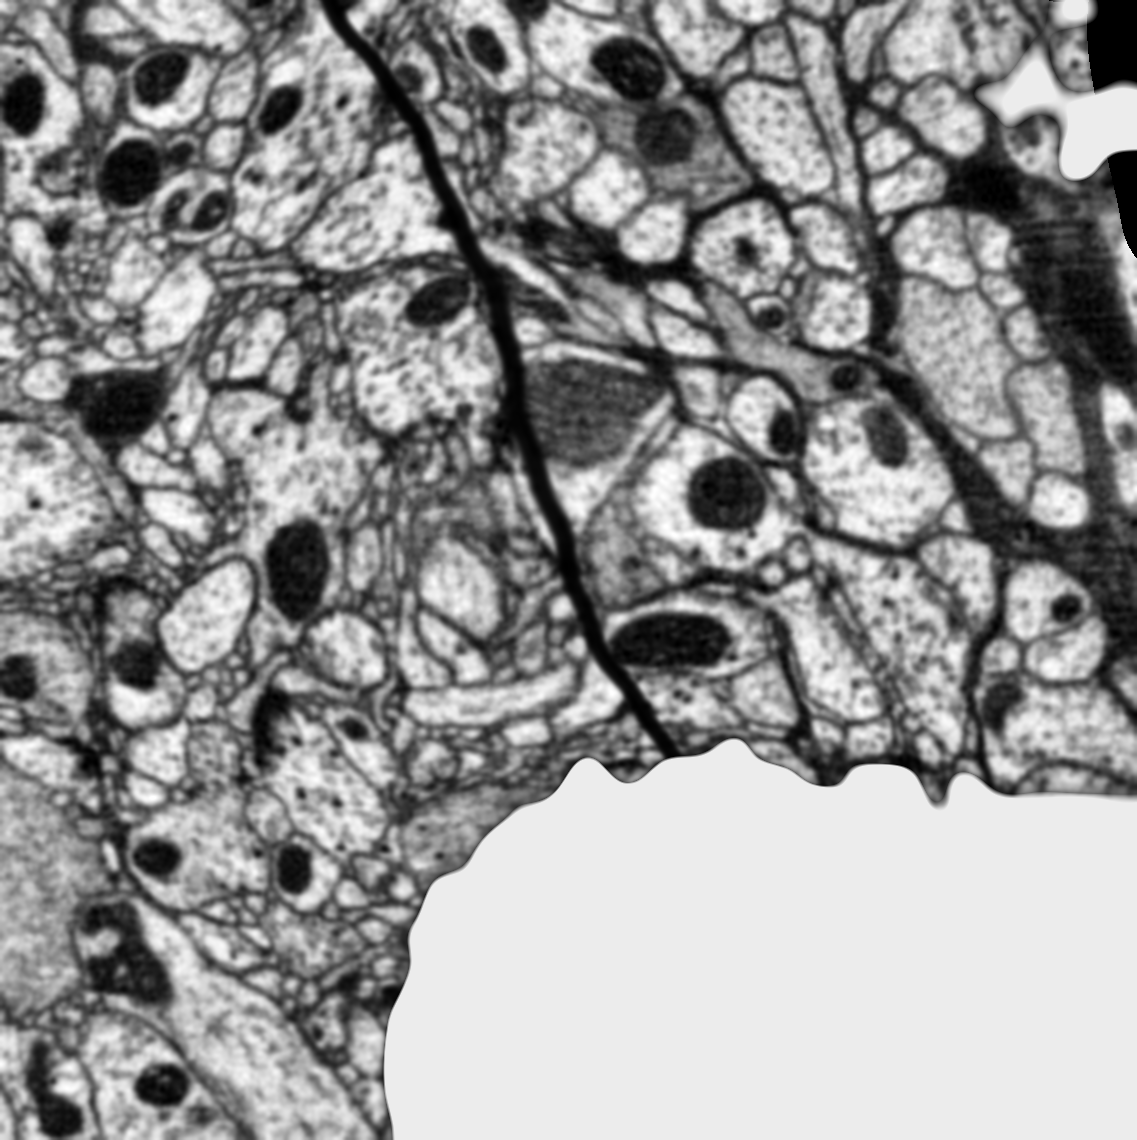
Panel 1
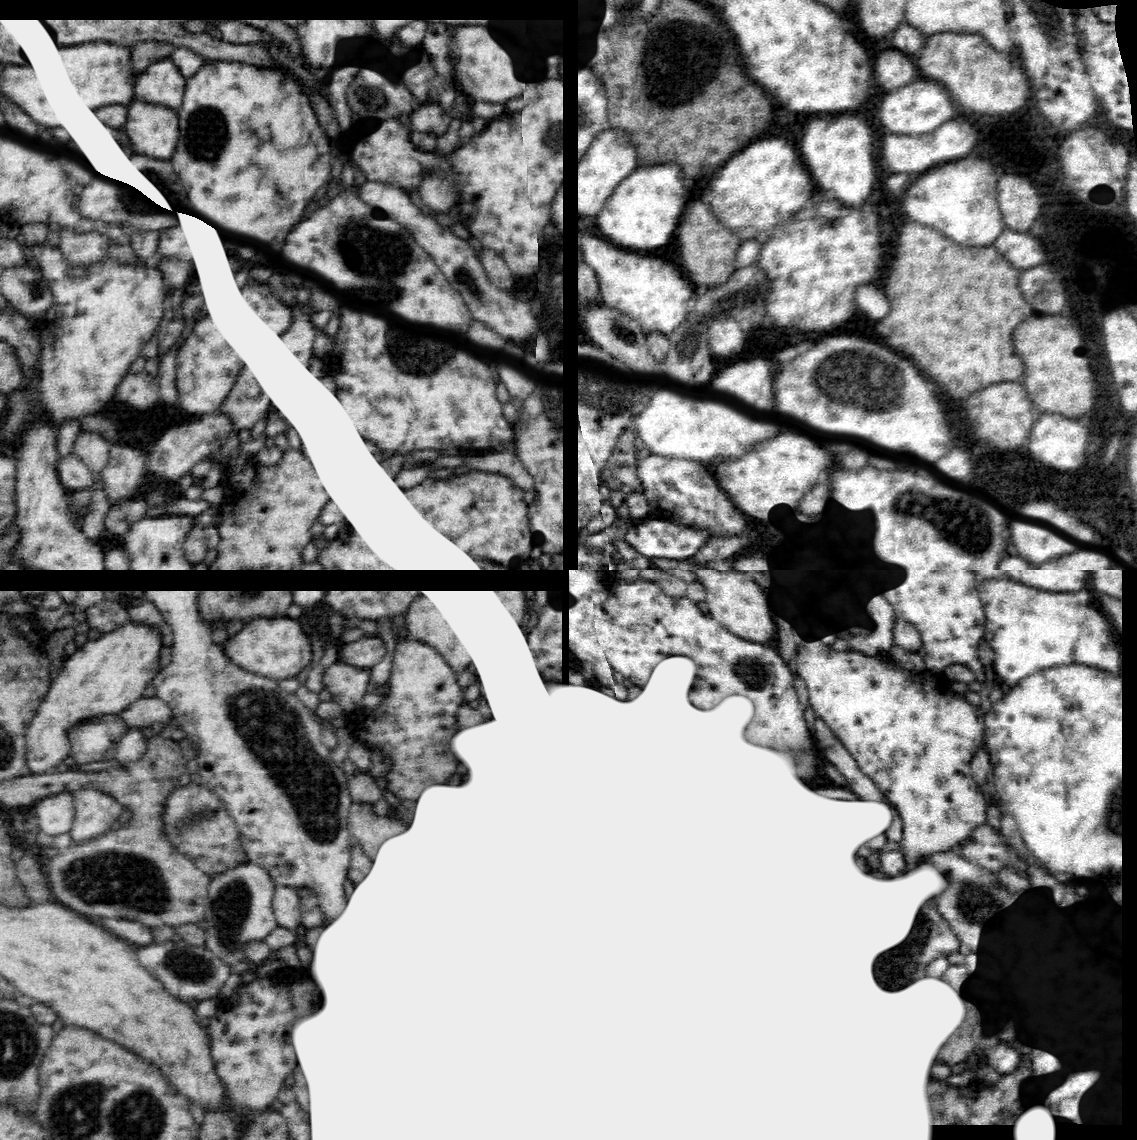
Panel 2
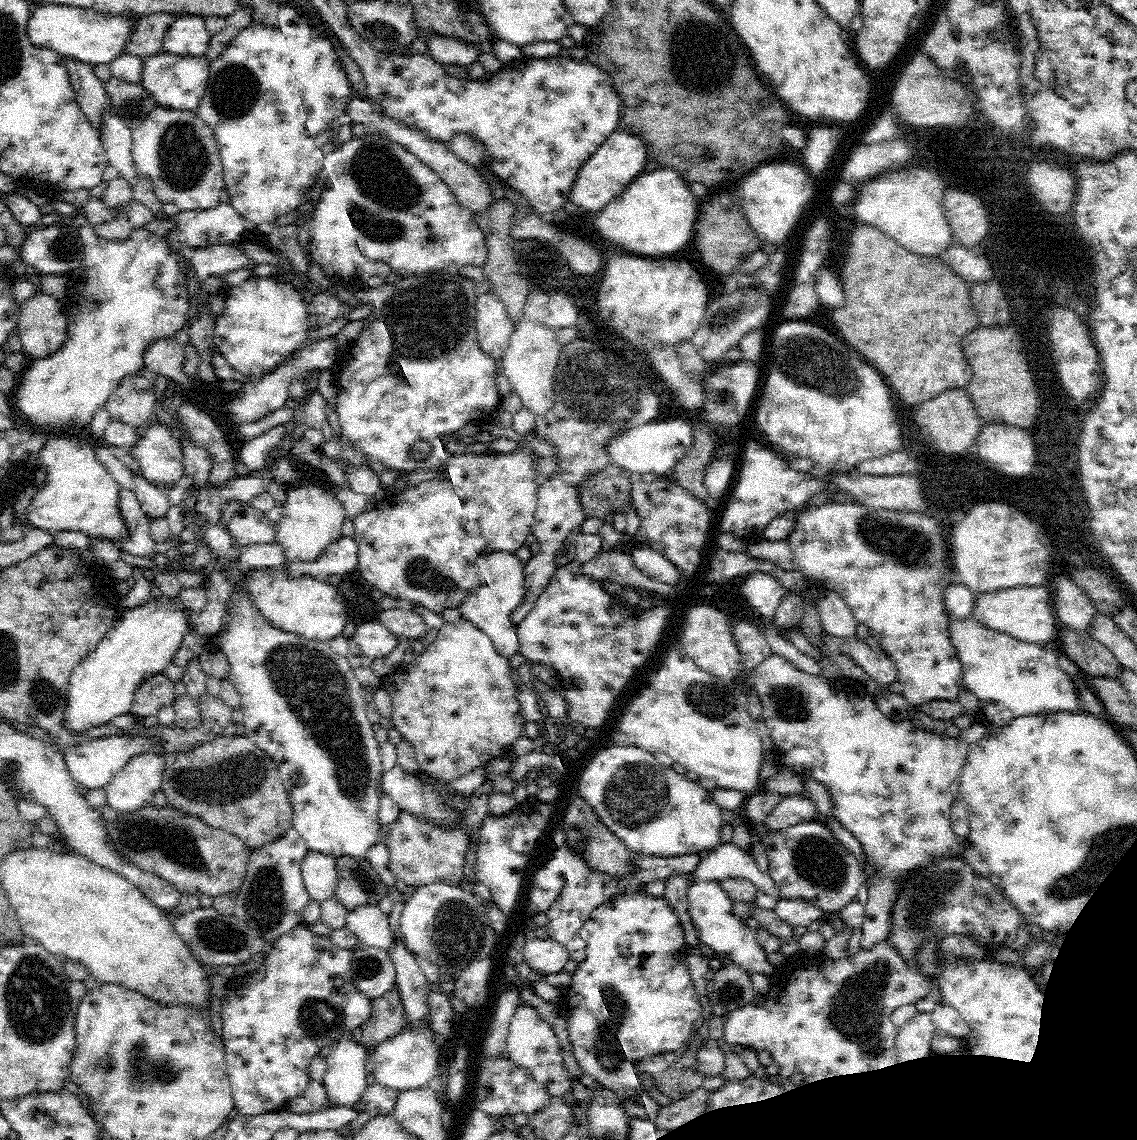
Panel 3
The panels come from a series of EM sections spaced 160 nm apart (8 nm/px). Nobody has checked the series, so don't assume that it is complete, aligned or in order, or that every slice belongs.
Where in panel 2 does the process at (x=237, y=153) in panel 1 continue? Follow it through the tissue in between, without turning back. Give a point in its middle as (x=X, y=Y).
(x=152, y=132)

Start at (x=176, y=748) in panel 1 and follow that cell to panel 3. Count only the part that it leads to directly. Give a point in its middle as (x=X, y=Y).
(x=134, y=788)

